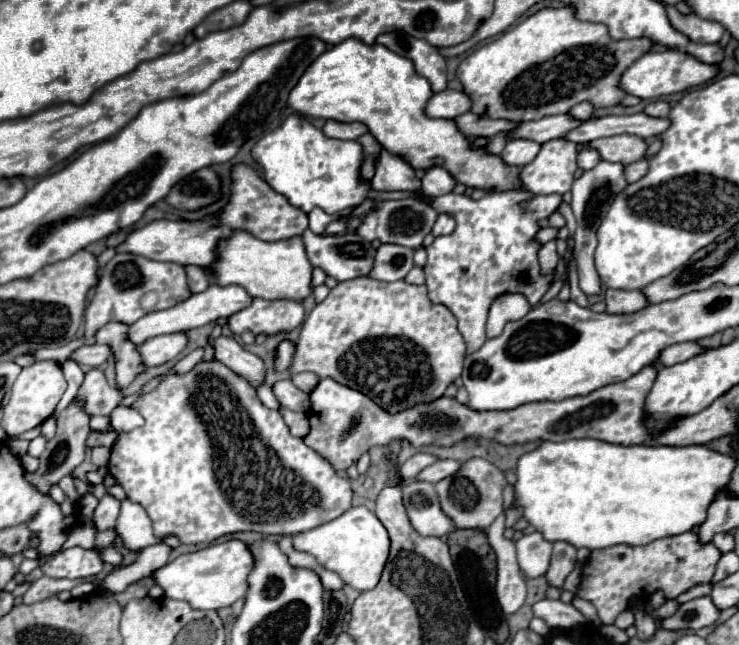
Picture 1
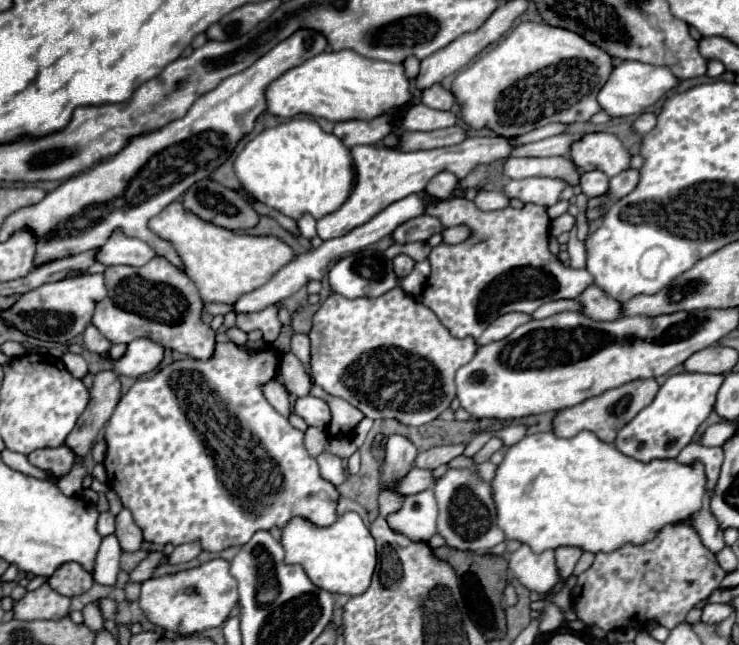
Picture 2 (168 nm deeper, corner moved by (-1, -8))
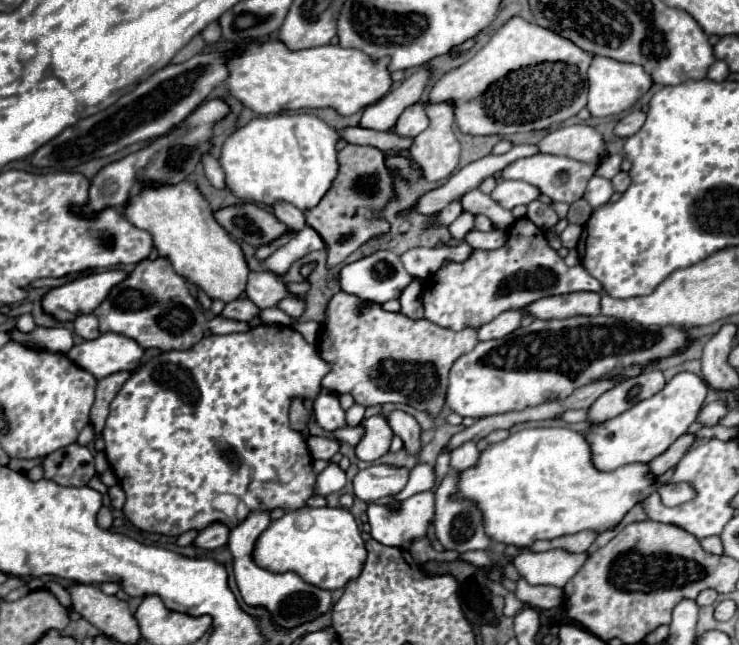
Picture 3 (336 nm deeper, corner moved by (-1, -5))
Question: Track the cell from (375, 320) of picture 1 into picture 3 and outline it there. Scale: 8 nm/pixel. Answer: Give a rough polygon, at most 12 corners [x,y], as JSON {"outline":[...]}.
{"outline":[[349,293],[325,307],[321,385],[437,417],[477,331]]}

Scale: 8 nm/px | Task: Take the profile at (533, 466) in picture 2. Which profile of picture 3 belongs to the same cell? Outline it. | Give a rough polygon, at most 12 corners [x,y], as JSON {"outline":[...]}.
{"outline":[[523,429],[457,473],[493,541],[603,533],[689,483],[599,471],[583,433]]}

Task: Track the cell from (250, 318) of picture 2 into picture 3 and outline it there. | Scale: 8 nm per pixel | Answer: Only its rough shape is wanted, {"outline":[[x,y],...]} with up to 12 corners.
{"outline":[[248,298],[235,299],[223,317],[249,323],[260,310]]}

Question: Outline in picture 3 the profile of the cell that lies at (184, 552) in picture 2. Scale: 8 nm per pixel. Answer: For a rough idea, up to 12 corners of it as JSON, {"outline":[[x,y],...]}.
{"outline":[[213,523],[195,537],[205,551],[227,545],[229,529]]}

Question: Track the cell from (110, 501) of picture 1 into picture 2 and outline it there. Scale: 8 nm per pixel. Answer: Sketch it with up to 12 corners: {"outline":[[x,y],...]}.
{"outline":[[103,512],[97,522],[97,532],[109,536],[115,532],[115,516]]}

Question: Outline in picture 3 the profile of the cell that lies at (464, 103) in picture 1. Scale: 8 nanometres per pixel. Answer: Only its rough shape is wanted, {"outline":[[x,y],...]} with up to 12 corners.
{"outline":[[423,105],[401,113],[393,129],[403,137],[417,137],[427,125]]}

